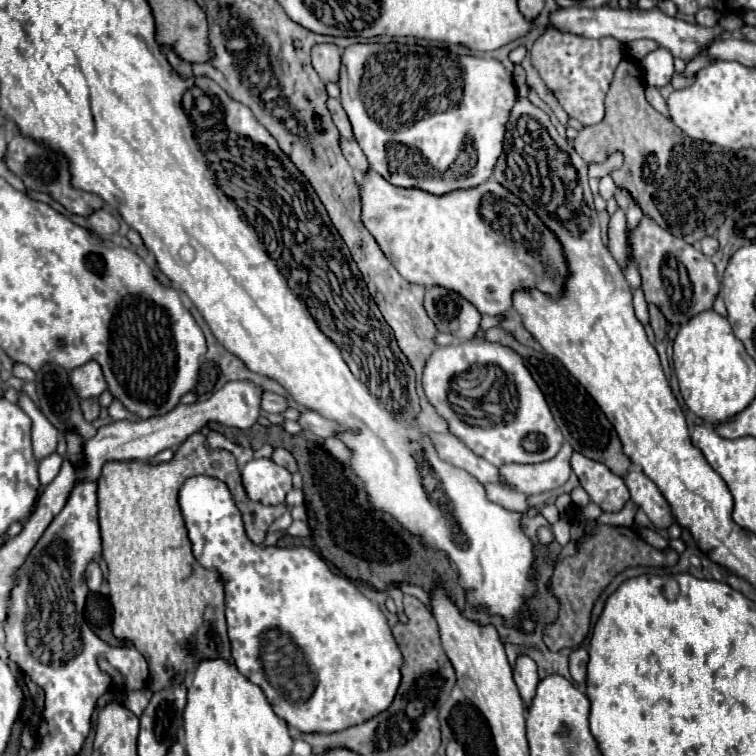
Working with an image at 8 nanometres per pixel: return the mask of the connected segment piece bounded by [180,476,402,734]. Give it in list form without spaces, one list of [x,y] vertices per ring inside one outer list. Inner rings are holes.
[[[194,476],[180,488],[180,508],[200,566],[216,570],[226,586],[226,626],[232,658],[242,674],[262,688],[274,712],[300,732],[332,734],[366,722],[392,704],[400,684],[402,654],[382,610],[346,576],[334,574],[310,548],[260,548],[244,534],[240,512],[224,482]]]

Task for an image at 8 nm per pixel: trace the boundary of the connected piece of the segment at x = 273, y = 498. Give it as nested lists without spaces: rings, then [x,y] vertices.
[[[254,458],[242,468],[242,484],[250,500],[276,506],[292,490],[292,476],[268,458]]]

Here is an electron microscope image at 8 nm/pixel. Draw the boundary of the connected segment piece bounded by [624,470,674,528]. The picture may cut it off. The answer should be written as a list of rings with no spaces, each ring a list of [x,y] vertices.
[[[630,470],[626,474],[624,482],[630,490],[630,498],[646,512],[646,516],[650,518],[650,522],[656,528],[672,526],[674,518],[672,518],[670,504],[666,502],[666,498],[658,490],[658,486],[648,476],[644,476],[640,470]]]

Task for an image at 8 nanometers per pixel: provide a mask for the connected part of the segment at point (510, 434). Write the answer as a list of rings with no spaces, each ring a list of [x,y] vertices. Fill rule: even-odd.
[[[464,340],[460,344],[438,346],[424,362],[422,388],[428,402],[448,422],[450,432],[456,438],[460,438],[474,454],[478,454],[480,458],[488,460],[490,464],[498,468],[508,462],[534,464],[534,462],[550,460],[558,454],[564,442],[562,432],[558,424],[554,422],[554,416],[550,412],[550,406],[540,386],[532,378],[522,356],[508,346],[488,342],[488,340],[482,340],[482,342]]]

